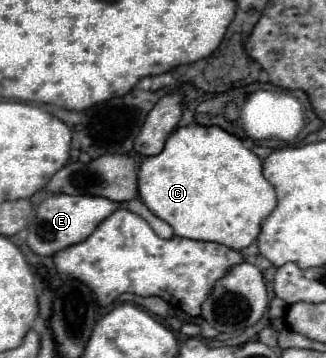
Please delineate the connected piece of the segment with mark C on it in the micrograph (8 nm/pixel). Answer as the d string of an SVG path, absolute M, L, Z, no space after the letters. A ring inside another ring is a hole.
M188 125L176 129L164 143L162 153L146 157L138 171L138 193L140 201L168 225L172 225L178 237L222 243L234 251L248 247L260 233L262 221L274 211L276 193L274 187L262 175L262 161L244 147L244 143L212 125Z

